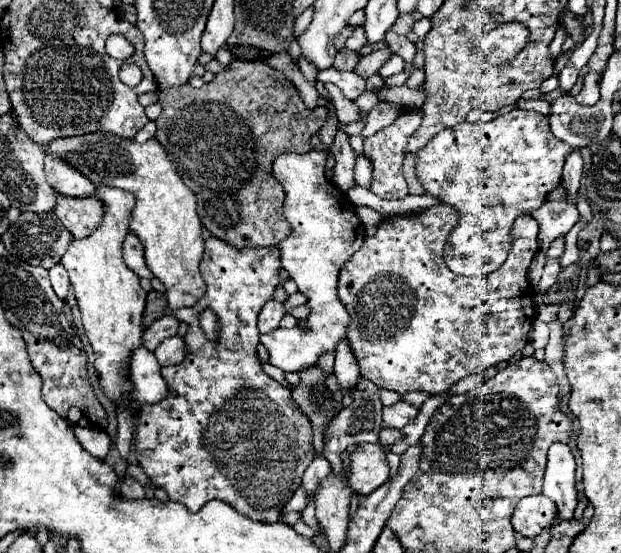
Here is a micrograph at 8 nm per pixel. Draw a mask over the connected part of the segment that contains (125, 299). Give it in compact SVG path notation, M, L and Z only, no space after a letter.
M98 185L96 195L104 205L104 215L100 225L84 239L74 239L68 245L68 251L62 257L62 265L70 275L70 283L74 287L84 329L88 341L98 355L94 367L100 375L102 391L114 401L120 401L122 393L132 391L132 383L128 377L120 375L120 367L128 361L130 353L142 345L142 311L146 305L146 291L140 287L140 277L124 263L122 243L128 235L132 207L136 205L136 197L124 189Z

